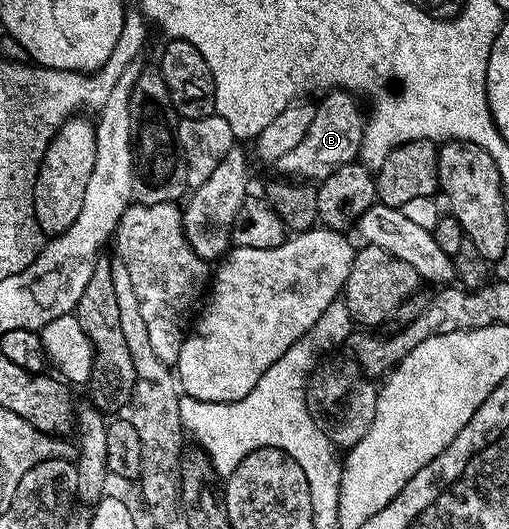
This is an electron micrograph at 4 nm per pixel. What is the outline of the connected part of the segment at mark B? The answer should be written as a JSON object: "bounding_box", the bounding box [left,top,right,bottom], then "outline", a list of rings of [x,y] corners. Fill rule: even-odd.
{"bounding_box":[273,89,365,184],"outline":[[[337,89],[324,93],[318,99],[309,132],[305,132],[302,140],[286,156],[281,156],[281,160],[273,164],[274,169],[280,170],[284,179],[310,180],[318,184],[333,172],[337,172],[337,168],[356,161],[363,143],[365,114],[364,111],[359,111],[355,102],[358,102],[356,95],[346,90]]]}

